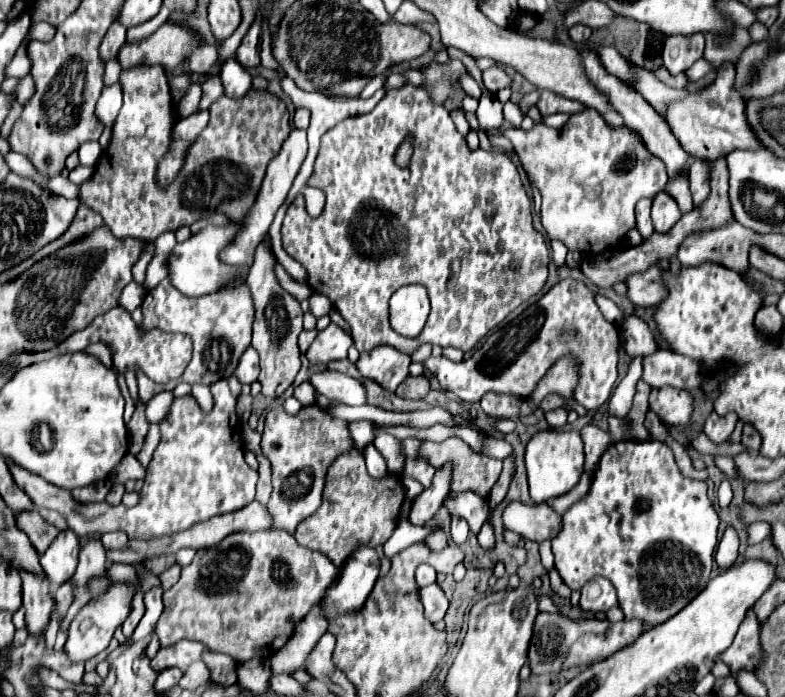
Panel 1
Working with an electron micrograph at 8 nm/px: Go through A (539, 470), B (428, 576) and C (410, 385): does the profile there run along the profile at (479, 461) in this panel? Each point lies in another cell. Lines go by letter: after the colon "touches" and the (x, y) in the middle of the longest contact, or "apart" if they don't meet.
A: apart
B: apart
C: apart

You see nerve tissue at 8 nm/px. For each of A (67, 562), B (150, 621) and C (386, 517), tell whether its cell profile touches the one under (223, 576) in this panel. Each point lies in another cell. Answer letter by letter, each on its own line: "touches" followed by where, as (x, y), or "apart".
A: apart
B: touches (162, 612)
C: touches (315, 550)

